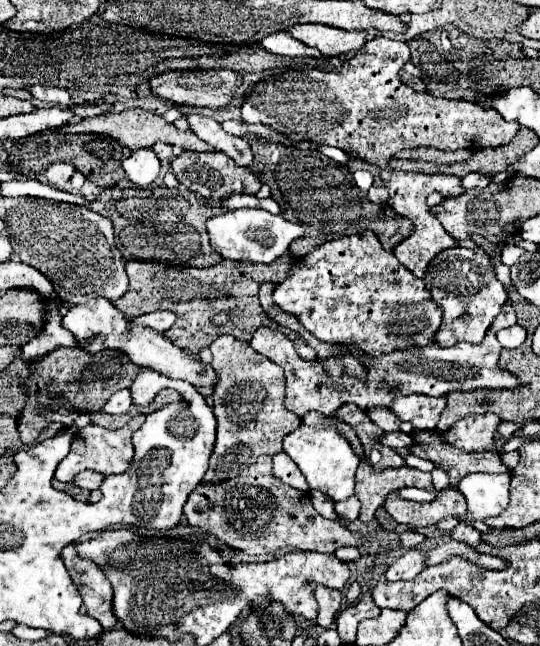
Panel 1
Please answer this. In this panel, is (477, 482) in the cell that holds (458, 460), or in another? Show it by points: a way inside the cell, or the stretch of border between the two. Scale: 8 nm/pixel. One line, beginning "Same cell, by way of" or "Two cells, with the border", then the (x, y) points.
Two cells, with the border (457, 488), (457, 484), (466, 475), (471, 475), (472, 473), (510, 473)

